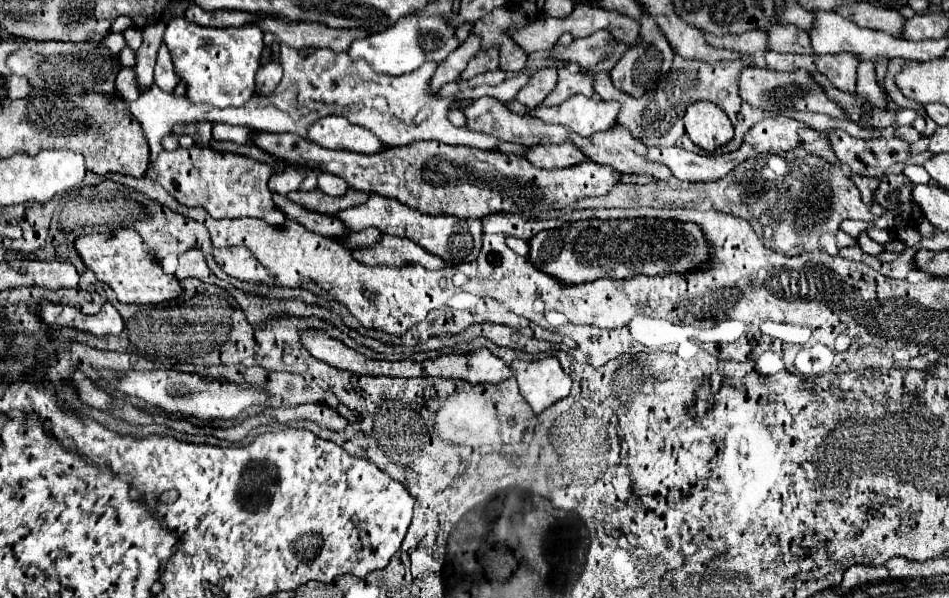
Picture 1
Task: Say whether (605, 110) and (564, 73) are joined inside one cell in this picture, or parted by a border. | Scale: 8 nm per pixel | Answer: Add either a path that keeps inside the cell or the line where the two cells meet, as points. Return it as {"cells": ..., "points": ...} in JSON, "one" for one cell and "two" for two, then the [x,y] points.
{"cells":"two","points":[[538,108],[558,107],[569,97],[578,94],[584,95],[588,99],[591,98]]}

